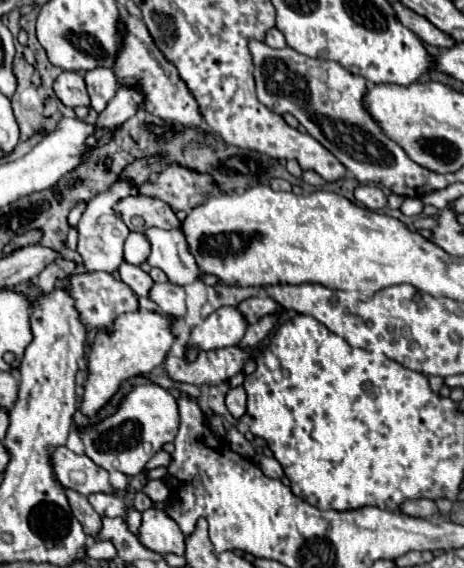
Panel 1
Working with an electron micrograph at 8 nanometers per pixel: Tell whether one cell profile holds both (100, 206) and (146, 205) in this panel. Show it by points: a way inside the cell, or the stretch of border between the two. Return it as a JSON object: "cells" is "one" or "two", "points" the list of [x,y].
{"cells":"two","points":[[131,232],[126,224],[122,222],[122,219],[114,212],[113,207],[120,198],[139,193]]}

